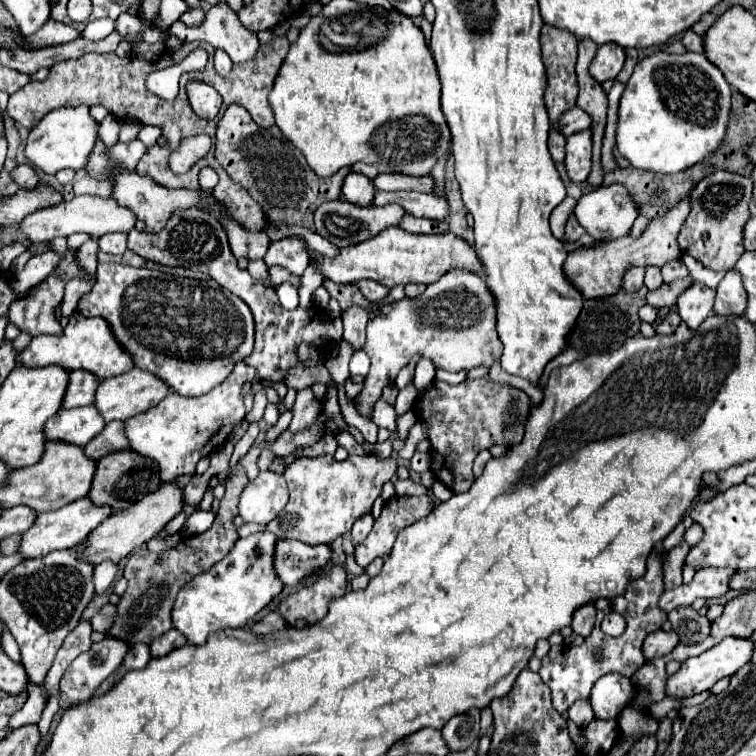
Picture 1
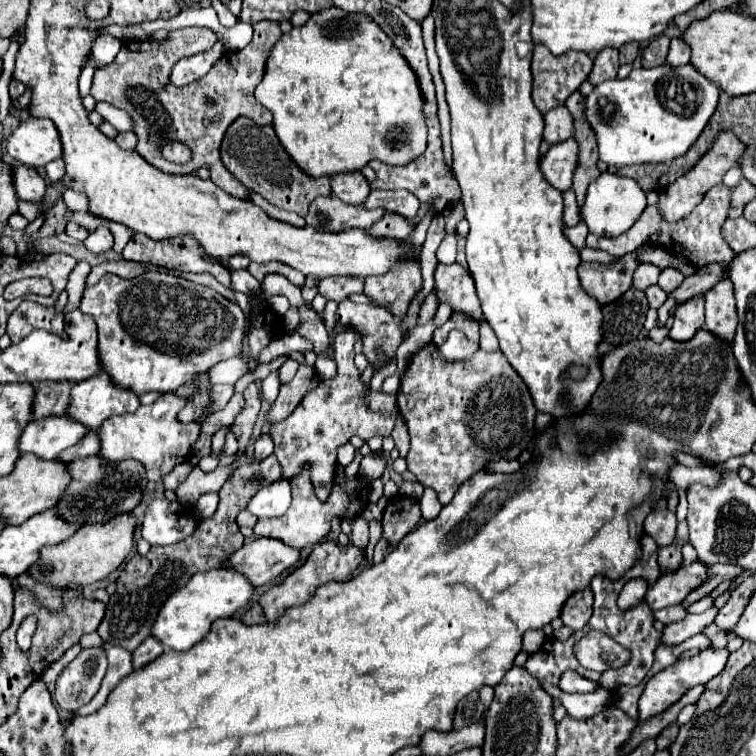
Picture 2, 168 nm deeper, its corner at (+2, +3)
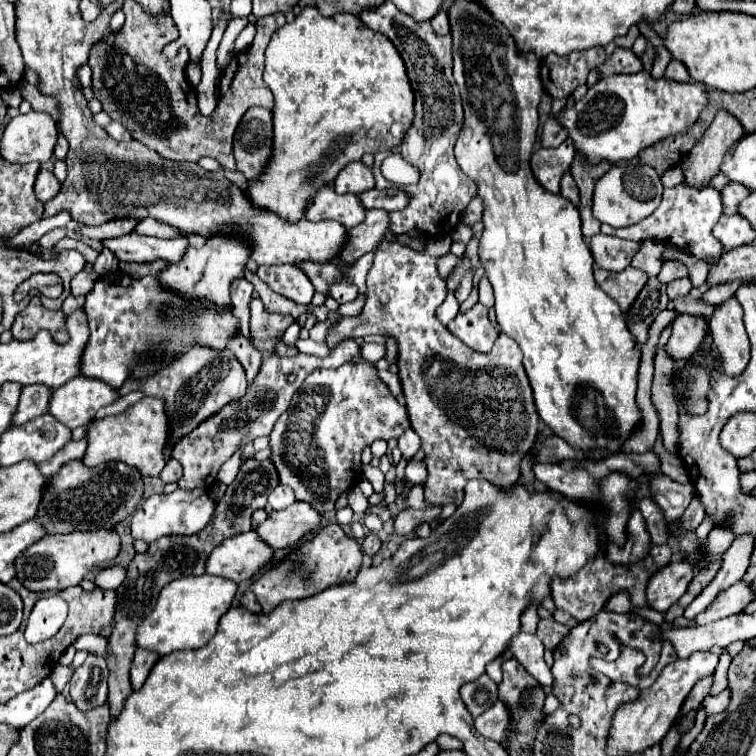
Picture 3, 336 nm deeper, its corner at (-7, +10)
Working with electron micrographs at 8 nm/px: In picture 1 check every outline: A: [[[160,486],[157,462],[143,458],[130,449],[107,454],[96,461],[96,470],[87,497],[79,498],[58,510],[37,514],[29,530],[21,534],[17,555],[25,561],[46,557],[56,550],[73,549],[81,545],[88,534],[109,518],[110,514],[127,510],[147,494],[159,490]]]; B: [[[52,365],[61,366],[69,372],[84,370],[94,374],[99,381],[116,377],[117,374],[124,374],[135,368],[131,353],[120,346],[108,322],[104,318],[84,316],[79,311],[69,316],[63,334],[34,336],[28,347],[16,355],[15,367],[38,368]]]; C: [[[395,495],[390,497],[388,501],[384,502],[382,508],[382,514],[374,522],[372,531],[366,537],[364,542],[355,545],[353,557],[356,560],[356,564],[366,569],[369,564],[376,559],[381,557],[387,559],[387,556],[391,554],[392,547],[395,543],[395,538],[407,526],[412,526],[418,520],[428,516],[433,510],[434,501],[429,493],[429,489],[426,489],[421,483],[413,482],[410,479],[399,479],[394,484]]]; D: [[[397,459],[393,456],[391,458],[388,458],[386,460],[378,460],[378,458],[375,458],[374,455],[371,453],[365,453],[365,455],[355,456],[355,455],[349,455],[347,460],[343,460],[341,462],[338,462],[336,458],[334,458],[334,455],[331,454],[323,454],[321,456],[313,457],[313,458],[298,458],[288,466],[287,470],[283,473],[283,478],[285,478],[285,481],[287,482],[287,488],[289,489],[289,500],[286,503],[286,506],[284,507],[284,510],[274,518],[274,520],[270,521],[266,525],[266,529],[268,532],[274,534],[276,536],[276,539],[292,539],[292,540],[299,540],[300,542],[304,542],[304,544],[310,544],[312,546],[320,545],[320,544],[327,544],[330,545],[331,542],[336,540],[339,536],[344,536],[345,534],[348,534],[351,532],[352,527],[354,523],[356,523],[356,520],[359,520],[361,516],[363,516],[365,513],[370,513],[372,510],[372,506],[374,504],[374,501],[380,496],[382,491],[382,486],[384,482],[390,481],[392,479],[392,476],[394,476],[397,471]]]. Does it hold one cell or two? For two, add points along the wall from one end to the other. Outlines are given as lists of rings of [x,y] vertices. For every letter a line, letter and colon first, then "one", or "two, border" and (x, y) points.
A: two, border (87, 497), (96, 505), (107, 505), (113, 512)
B: one
C: two, border (429, 494), (418, 496), (395, 495)
D: one

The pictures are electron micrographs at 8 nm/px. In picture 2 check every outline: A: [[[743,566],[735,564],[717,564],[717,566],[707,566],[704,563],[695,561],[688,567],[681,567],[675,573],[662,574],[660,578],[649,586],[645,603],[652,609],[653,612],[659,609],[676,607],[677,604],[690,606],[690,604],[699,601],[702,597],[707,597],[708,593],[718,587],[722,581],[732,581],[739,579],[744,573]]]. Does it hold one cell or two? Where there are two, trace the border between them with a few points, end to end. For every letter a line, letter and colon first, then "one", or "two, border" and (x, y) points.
A: two, border (708, 566), (707, 577), (682, 601), (683, 603)

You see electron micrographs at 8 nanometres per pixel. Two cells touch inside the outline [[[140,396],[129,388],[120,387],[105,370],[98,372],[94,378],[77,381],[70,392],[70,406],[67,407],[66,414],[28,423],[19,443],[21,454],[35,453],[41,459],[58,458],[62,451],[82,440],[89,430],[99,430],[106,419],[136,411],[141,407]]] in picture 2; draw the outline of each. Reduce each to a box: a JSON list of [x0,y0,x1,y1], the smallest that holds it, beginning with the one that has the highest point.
[[66,370,141,430],[19,416,88,459]]

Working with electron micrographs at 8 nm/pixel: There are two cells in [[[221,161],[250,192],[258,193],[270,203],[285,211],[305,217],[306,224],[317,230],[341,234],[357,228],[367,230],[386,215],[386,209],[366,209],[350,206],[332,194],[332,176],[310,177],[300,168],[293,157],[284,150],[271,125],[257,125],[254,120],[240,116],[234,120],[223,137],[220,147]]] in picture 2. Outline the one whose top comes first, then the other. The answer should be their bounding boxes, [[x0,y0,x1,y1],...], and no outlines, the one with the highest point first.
[[220,117,332,217],[305,195,386,234]]

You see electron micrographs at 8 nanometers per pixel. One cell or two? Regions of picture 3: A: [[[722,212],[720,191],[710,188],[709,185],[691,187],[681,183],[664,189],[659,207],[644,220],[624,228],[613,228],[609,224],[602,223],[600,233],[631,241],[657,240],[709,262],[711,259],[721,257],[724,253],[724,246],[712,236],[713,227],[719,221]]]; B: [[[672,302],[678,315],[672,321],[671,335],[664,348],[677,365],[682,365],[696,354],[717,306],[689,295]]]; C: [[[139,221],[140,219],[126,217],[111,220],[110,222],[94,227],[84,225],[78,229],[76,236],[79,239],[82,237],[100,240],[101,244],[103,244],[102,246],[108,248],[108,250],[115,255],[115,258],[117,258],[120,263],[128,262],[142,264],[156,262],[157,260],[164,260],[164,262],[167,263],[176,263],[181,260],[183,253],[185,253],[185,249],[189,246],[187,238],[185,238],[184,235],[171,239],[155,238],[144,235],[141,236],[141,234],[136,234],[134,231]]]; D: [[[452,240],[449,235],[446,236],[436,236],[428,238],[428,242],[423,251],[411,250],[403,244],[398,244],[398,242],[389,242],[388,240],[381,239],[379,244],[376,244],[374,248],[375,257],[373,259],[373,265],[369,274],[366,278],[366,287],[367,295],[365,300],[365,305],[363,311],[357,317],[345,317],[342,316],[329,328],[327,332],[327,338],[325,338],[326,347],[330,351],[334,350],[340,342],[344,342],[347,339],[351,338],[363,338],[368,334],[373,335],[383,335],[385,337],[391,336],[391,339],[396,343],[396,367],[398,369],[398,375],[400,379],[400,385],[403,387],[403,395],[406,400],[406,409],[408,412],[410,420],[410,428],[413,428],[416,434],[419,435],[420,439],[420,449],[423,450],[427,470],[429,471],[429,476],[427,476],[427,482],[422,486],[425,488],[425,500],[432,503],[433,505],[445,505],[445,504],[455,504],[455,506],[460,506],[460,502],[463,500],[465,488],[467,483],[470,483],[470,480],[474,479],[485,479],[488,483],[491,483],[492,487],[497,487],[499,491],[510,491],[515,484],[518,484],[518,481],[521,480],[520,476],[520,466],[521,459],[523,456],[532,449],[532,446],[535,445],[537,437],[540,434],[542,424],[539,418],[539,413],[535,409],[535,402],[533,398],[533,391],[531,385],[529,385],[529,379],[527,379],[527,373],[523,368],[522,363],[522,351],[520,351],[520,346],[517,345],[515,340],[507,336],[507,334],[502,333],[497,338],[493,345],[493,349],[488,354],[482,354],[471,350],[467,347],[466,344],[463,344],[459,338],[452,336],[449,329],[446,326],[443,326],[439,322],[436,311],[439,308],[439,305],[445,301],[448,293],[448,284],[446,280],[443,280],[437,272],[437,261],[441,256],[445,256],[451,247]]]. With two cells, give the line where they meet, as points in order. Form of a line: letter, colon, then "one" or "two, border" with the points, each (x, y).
A: one
B: two, border (678, 314), (699, 316), (707, 321)
C: two, border (134, 231), (124, 235), (105, 238), (101, 241)
D: one

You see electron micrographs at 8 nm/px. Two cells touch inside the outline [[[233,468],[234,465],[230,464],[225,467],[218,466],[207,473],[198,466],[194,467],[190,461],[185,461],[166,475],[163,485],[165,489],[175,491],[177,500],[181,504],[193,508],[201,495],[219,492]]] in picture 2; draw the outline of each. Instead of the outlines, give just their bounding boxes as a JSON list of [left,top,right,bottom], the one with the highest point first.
[[163,461,194,492],[176,464,234,508]]

